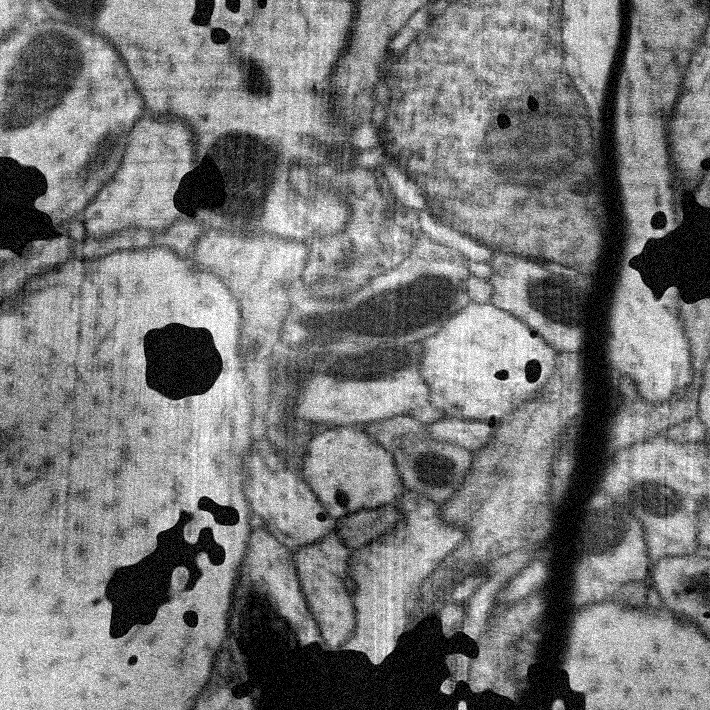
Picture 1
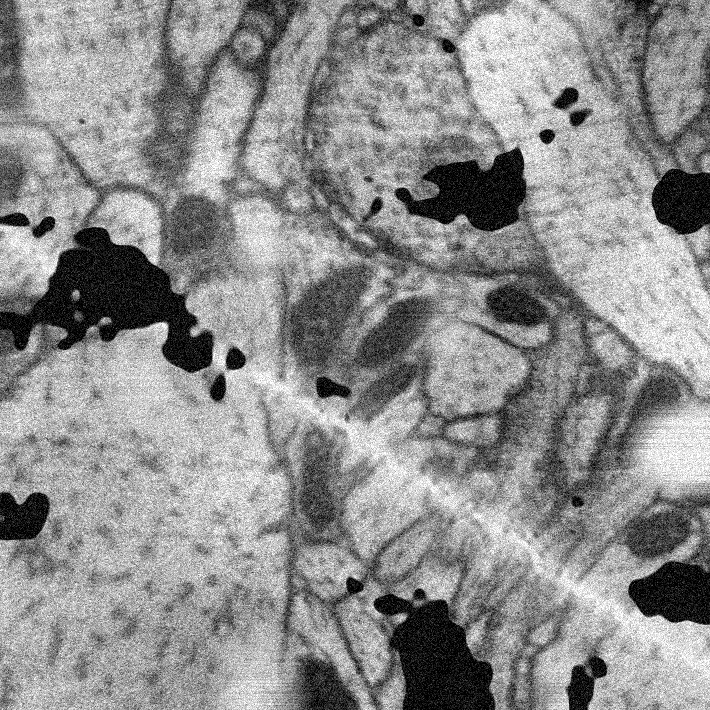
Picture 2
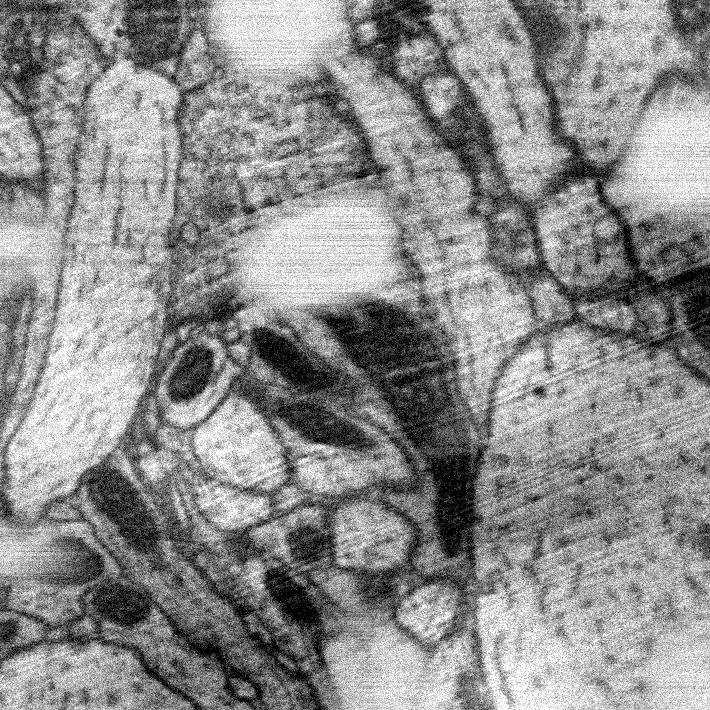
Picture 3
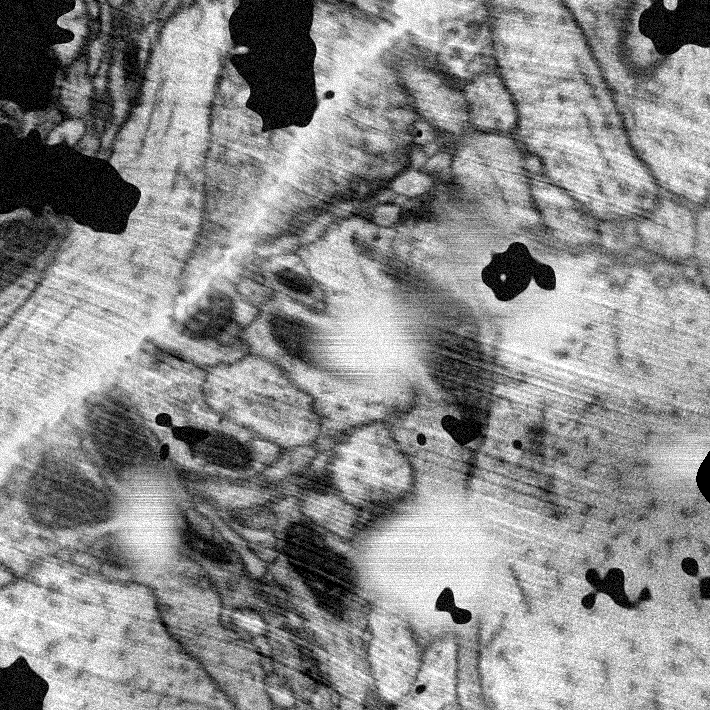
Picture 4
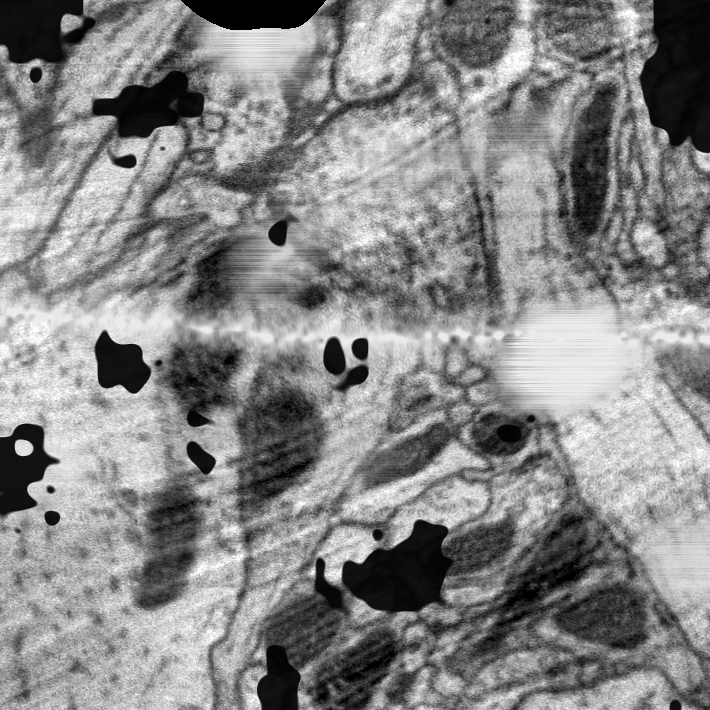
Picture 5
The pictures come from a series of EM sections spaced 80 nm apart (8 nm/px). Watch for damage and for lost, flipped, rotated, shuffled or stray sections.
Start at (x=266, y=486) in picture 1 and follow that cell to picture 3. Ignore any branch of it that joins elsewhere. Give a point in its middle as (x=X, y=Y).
(x=428, y=613)

